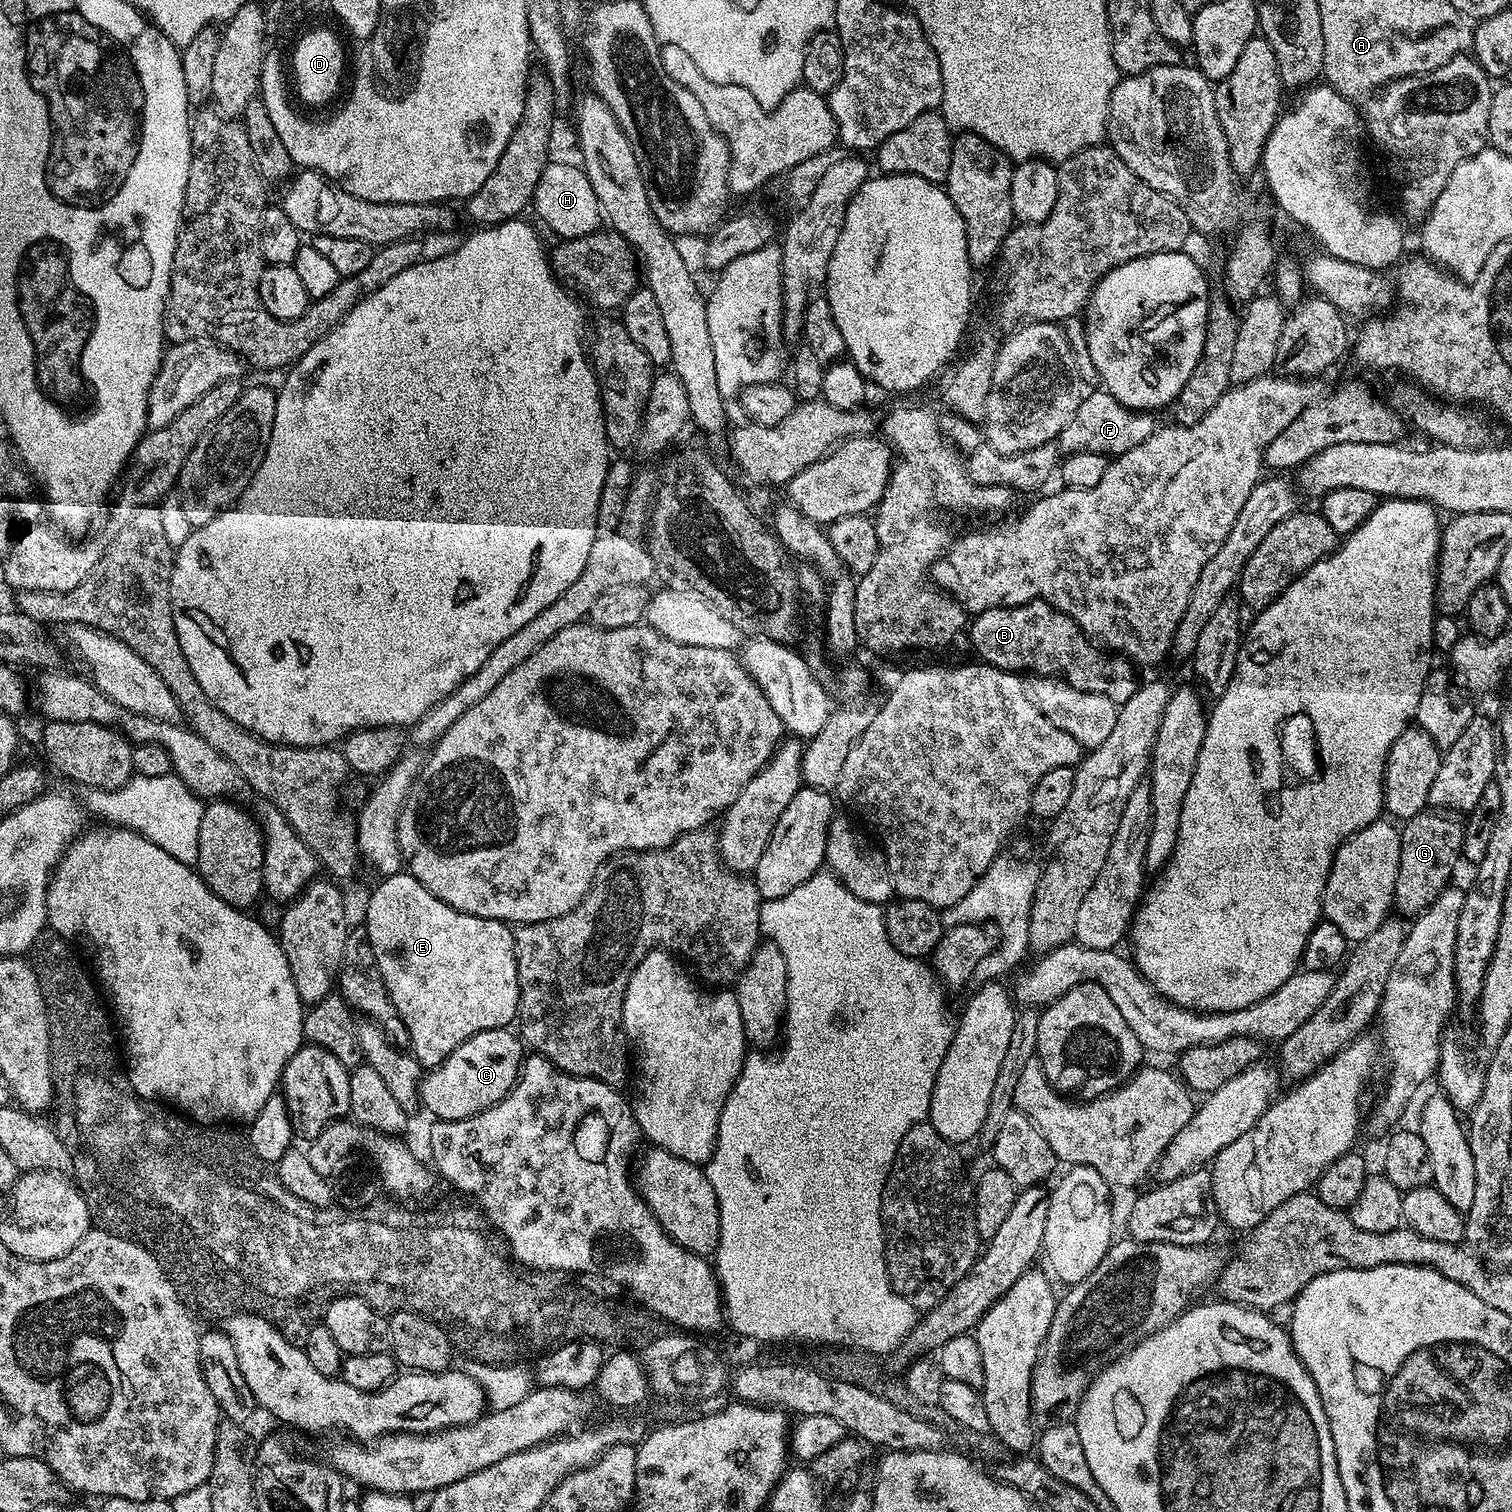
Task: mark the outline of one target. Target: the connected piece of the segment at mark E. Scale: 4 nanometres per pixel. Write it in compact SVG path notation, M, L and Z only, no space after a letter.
M407 871L395 872L393 876L385 876L379 882L381 884L368 896L368 905L364 908L362 925L368 932L370 946L374 950L374 958L378 962L378 970L382 974L382 982L390 994L392 1005L396 1007L396 1016L404 1023L404 1028L408 1031L408 1040L412 1043L410 1045L412 1055L420 1063L421 1069L437 1068L445 1058L454 1054L454 1050L458 1050L458 1046L462 1046L462 1042L474 1038L474 1034L491 1028L509 1027L517 1019L520 1011L520 987L518 986L518 966L516 965L516 937L513 929L503 920L462 914L446 902L434 898L434 894L430 894L430 890L426 890L426 886L422 886L422 882L418 882Z

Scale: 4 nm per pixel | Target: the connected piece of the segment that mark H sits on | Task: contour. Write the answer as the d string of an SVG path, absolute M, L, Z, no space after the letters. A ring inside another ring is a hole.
M549 161L538 180L531 205L541 220L539 223L546 224L559 239L589 236L599 231L604 222L597 194L583 167L568 162Z

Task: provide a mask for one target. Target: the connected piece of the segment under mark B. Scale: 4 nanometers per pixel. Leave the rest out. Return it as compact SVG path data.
M1031 600L1028 604L1019 604L1013 608L991 608L985 612L975 613L967 625L967 636L973 650L980 655L977 657L983 663L1017 674L1032 672L1031 674L1036 676L1054 676L1083 692L1102 694L1117 706L1124 704L1126 698L1130 698L1130 694L1134 694L1138 687L1137 669L1132 661L1125 660L1123 656L1113 654L1089 640L1088 635L1071 618L1044 600Z

